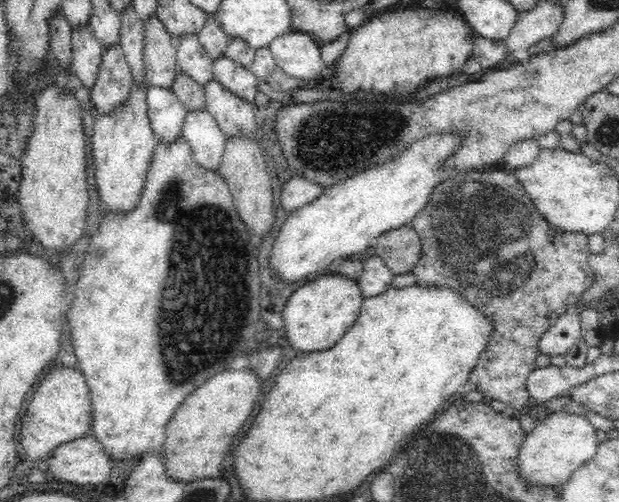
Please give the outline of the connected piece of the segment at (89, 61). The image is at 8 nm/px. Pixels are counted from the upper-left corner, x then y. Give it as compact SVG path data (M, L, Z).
M88 25L71 29L72 61L70 71L85 86L93 89L99 77L101 67L102 45L93 37Z

